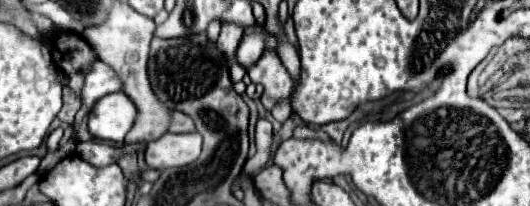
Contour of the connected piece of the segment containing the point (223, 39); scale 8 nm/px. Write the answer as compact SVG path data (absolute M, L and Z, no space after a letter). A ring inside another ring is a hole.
M224 23L216 45L218 45L218 49L220 49L228 59L232 59L234 53L236 53L238 43L240 43L240 39L242 39L242 35L244 35L244 27L242 27L242 25Z

